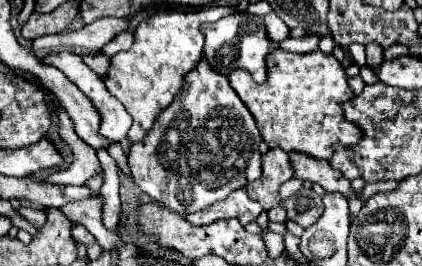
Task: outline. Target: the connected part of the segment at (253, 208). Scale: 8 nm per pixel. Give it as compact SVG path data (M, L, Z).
M238 189L238 191L230 193L230 197L226 197L224 201L214 203L212 207L208 207L204 211L186 215L186 221L190 221L196 227L204 227L218 219L236 217L242 225L248 225L248 223L256 221L260 213L262 213L262 205L258 205L258 201L250 201L246 189Z

